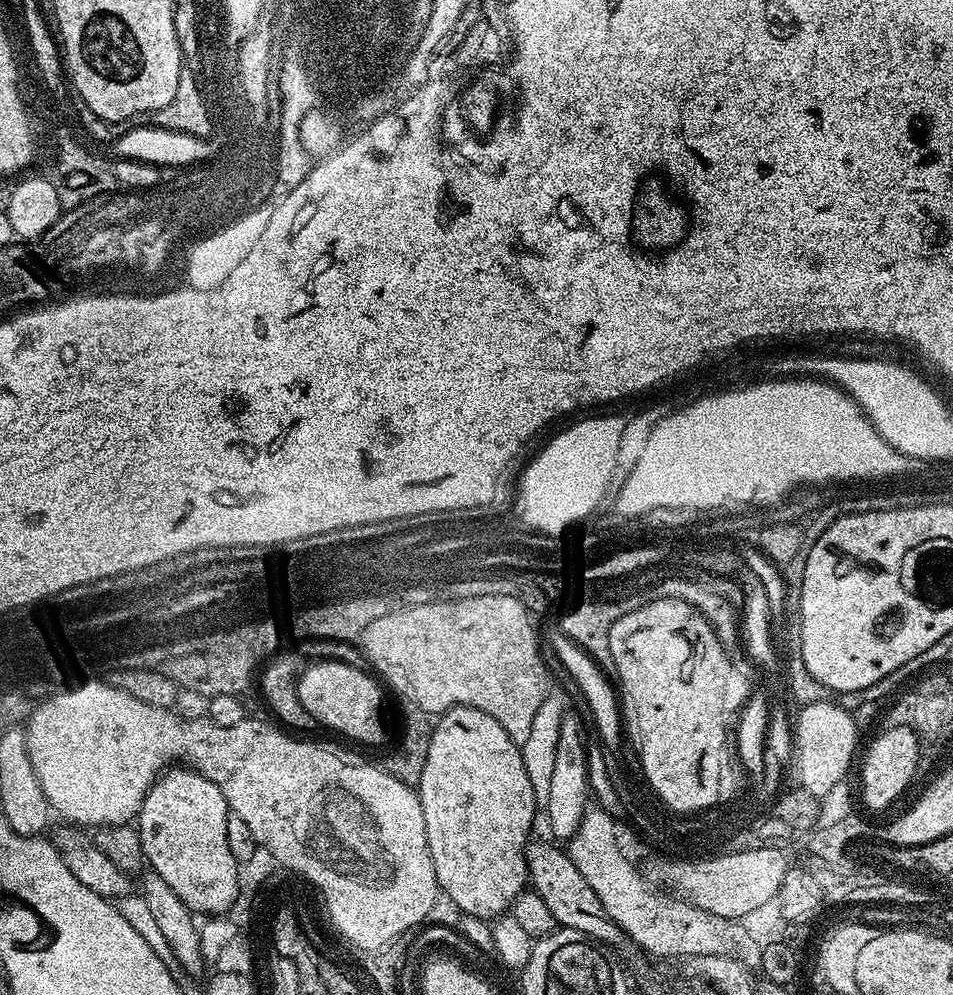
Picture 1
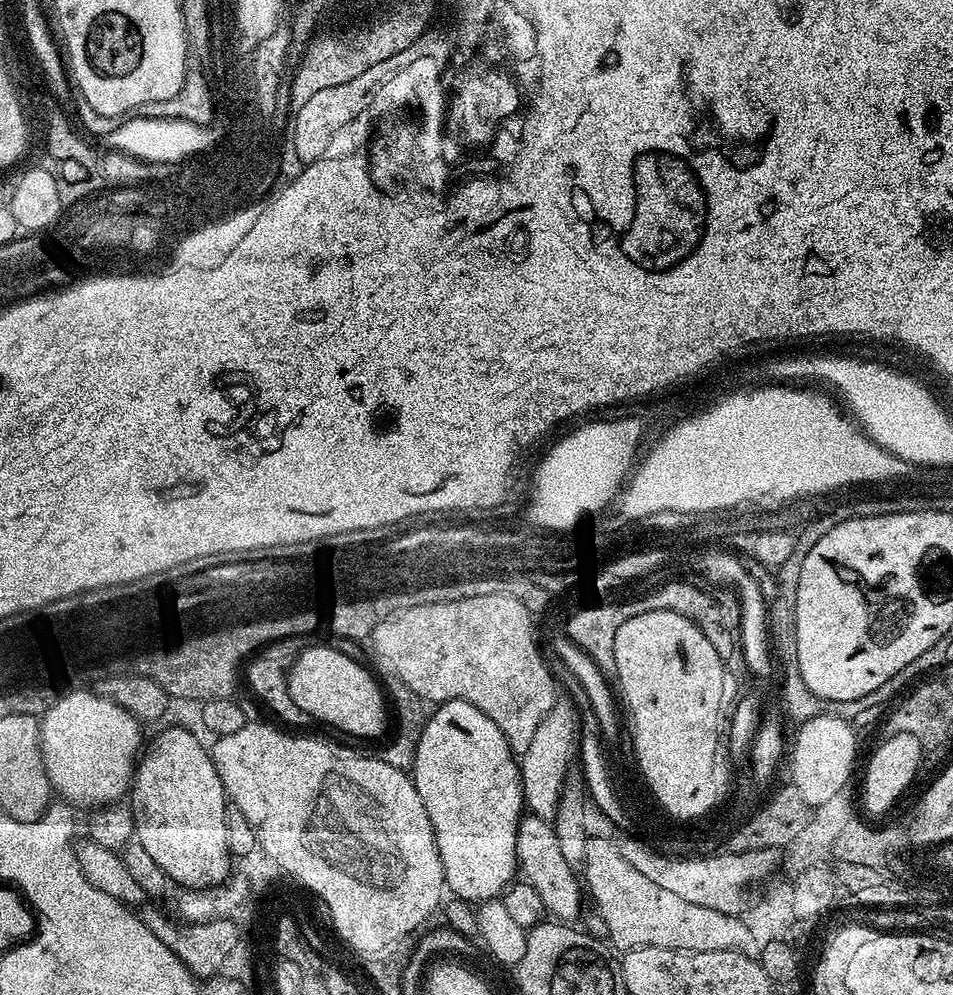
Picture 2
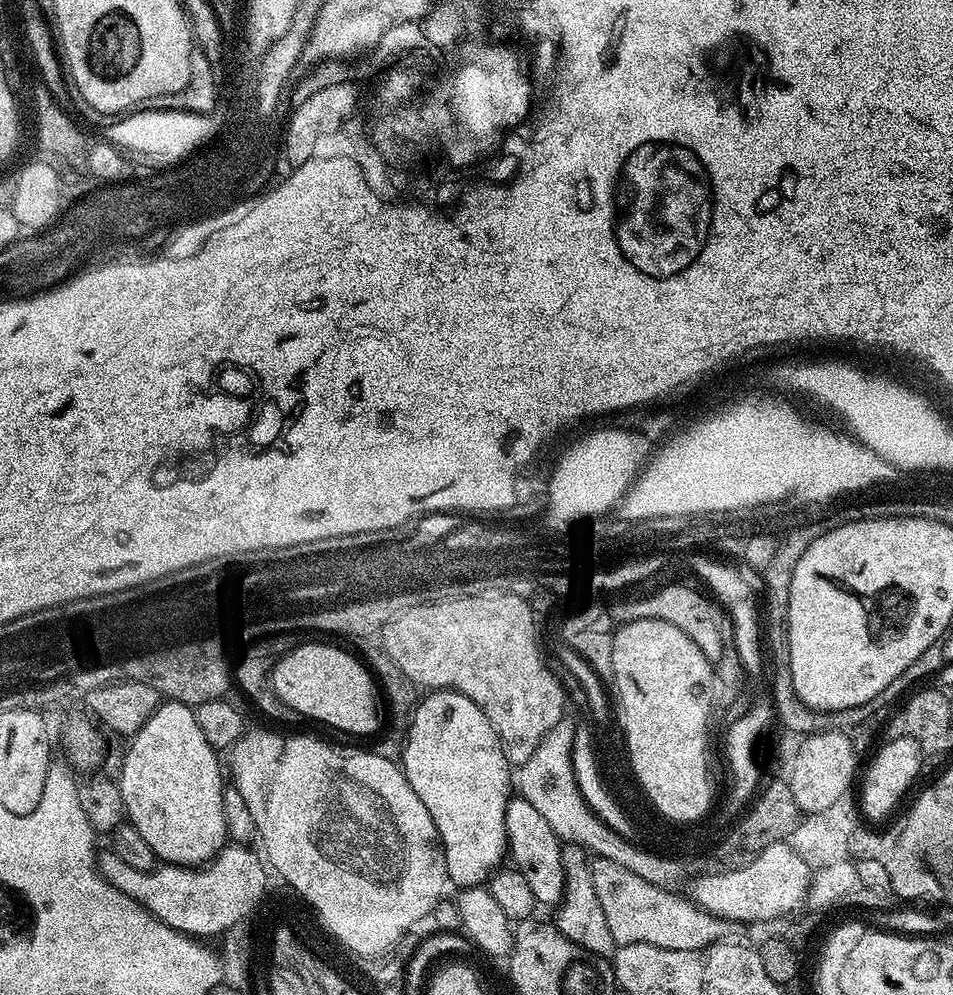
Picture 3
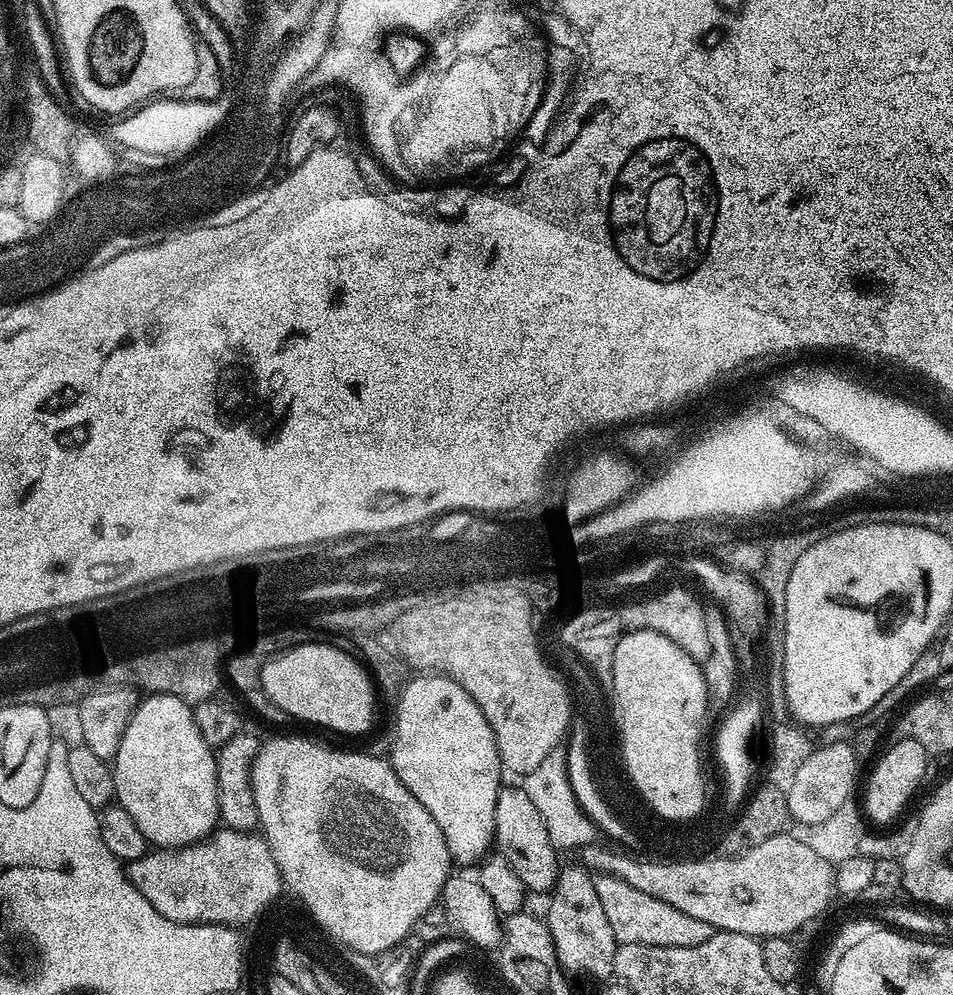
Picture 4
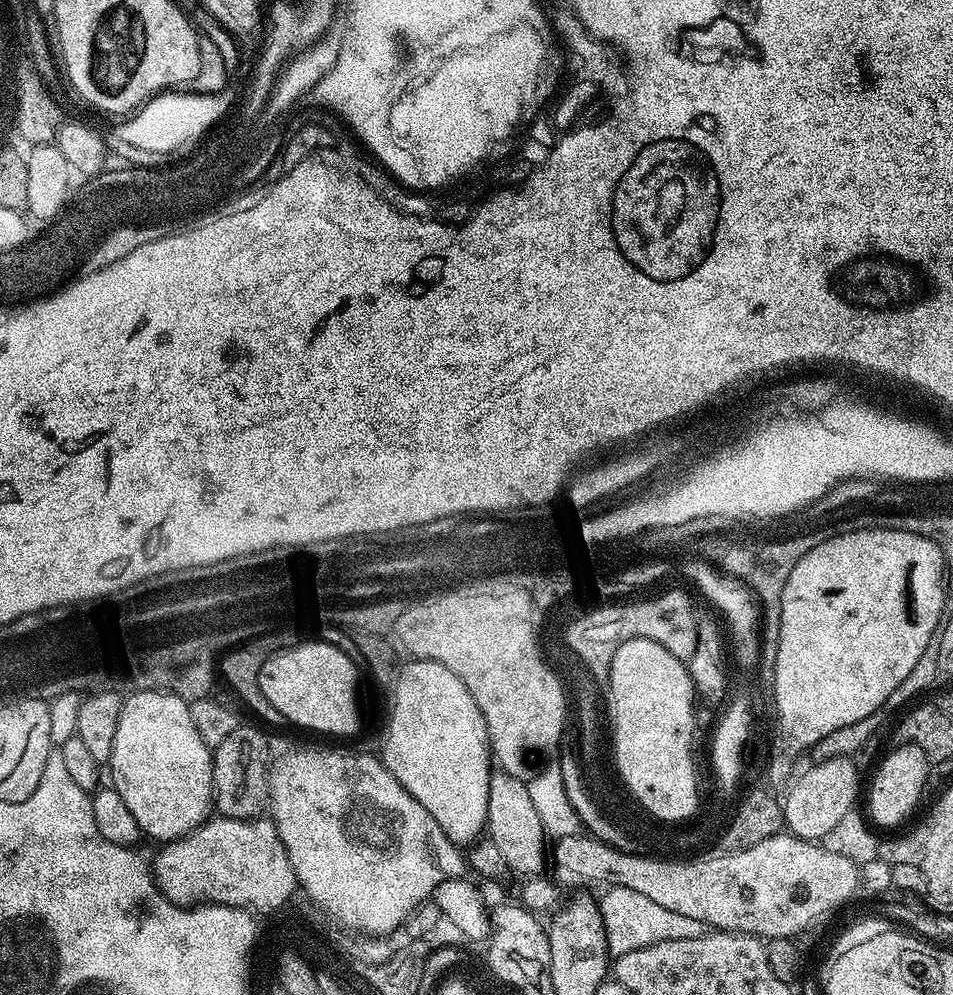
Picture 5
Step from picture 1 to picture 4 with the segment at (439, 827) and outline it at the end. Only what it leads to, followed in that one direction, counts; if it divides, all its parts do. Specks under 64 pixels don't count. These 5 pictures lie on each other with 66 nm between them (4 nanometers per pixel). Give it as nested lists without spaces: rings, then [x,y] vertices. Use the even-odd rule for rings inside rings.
[[[416,674],[400,689],[398,699],[392,768],[438,822],[453,861],[479,865],[494,844],[494,808],[502,787],[500,755],[490,722],[451,676]]]

